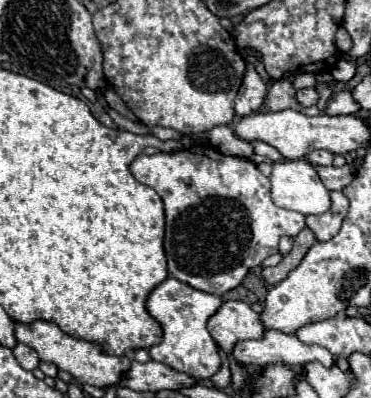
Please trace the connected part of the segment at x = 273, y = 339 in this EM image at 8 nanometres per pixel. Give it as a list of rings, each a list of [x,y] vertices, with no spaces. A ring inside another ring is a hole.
[[[265,331],[261,339],[239,341],[231,351],[233,359],[245,367],[249,365],[267,365],[267,363],[289,363],[305,365],[319,359],[325,367],[333,365],[333,357],[327,349],[319,345],[305,345],[295,335],[285,335],[281,331]]]

